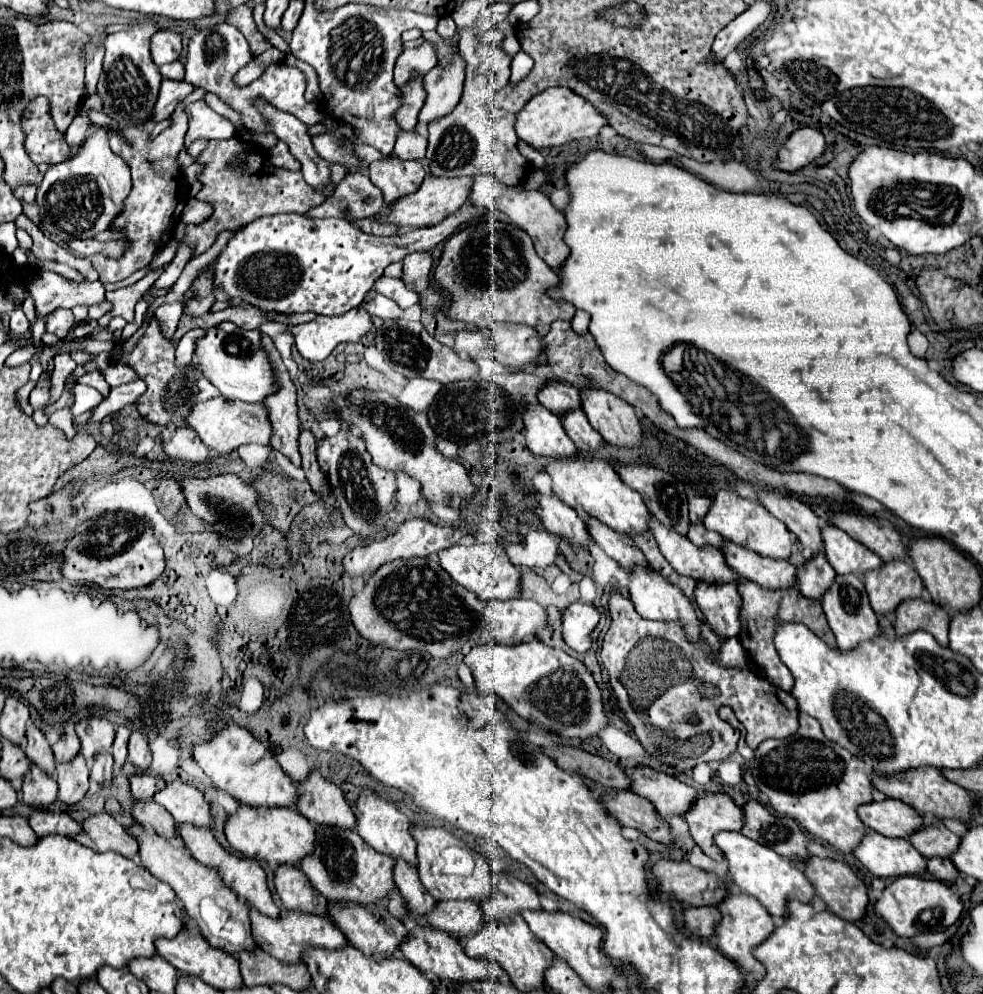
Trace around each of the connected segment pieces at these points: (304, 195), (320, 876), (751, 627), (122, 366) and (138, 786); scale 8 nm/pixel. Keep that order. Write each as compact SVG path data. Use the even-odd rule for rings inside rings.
M231 137L225 141L209 141L209 147L201 155L199 163L205 163L205 171L199 177L203 189L197 193L197 199L211 203L213 213L203 223L187 225L185 229L185 237L179 245L191 245L193 257L205 253L215 243L217 235L225 229L237 229L263 215L305 213L307 209L321 205L327 199L327 195L305 183L299 171L273 167L267 155L261 153L261 149L247 149L247 145L239 137ZM235 159L241 159L241 163L233 165Z
M315 825L317 841L315 853L301 861L301 869L309 877L311 885L323 893L329 905L335 903L359 903L359 905L379 905L395 891L393 881L393 859L377 853L365 841L361 841L357 831Z
M739 581L737 583L739 587L739 595L743 599L743 611L741 611L741 633L739 633L739 641L743 645L743 649L747 651L747 655L751 657L751 661L765 673L765 677L781 687L783 691L791 691L793 687L793 675L791 671L781 663L779 659L779 653L773 645L773 633L775 633L775 627L781 625L781 623L803 623L807 625L819 639L823 639L829 647L837 647L835 643L835 637L833 637L833 631L829 629L827 625L827 619L825 619L825 613L821 609L821 603L819 601L809 601L805 599L797 589L777 589L777 591L771 591L771 589L761 589L757 583L753 581Z
M117 363L115 367L103 369L103 373L105 373L107 383L111 387L117 387L121 383L131 383L131 381L137 381L139 379L139 375L135 373L135 369L129 363Z
M129 775L129 783L131 783L131 793L135 797L135 801L149 801L153 799L153 793L157 793L157 789L161 789L161 781L153 779L151 775Z

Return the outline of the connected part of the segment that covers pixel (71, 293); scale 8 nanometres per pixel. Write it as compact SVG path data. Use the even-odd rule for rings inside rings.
M37 271L27 285L35 303L37 319L45 319L53 309L71 309L75 305L89 305L89 319L99 321L111 305L105 301L105 287L101 281L77 283L59 273Z

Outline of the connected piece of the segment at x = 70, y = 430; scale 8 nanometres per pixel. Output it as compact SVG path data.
M71 406L59 409L54 412L48 419L48 422L64 432L67 441L73 439L76 430L73 427L73 416L71 413Z

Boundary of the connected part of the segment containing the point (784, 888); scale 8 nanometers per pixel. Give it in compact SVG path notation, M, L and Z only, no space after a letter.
M721 831L715 835L715 845L723 851L725 861L729 863L729 879L737 883L737 887L749 895L753 895L771 915L783 917L785 915L785 903L787 899L799 899L803 903L809 903L813 899L813 887L803 875L801 869L797 869L789 859L777 855L773 849L755 843L753 839L747 839L745 835L737 831Z

